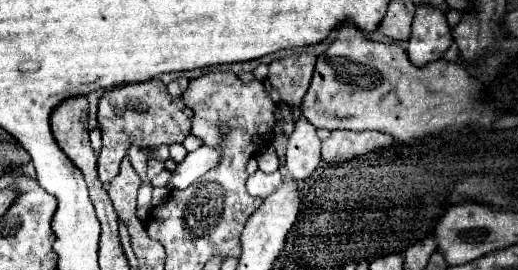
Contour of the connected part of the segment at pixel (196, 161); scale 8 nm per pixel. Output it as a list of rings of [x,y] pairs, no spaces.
[[[202,146],[194,152],[190,152],[186,156],[184,162],[180,162],[174,170],[172,180],[168,182],[168,188],[188,188],[194,180],[198,180],[200,176],[204,176],[204,172],[216,168],[216,164],[220,164],[222,160],[222,150],[220,148],[212,148],[212,146]]]

